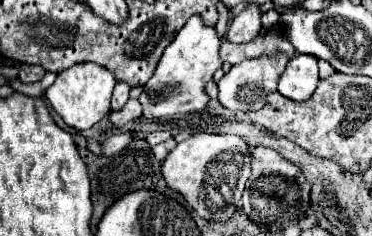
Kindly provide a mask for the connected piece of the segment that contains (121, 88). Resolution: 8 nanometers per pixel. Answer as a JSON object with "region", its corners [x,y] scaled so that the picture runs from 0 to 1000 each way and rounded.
{"region":[[[320,347],[304,381],[304,415],[298,415],[298,466],[325,466],[336,449],[336,432],[347,424],[347,364],[336,347]]]}

